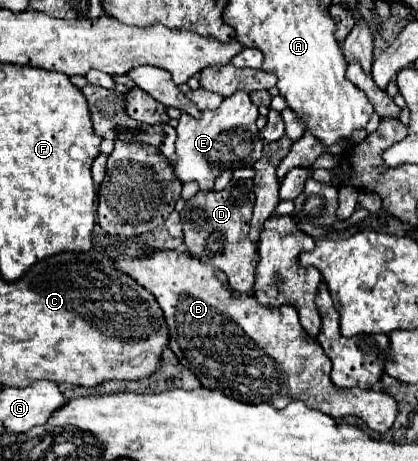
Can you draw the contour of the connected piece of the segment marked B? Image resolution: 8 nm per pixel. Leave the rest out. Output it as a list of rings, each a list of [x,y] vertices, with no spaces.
[[[128,244],[128,248],[124,252],[118,252],[118,256],[114,258],[116,266],[122,272],[126,272],[130,278],[134,278],[140,286],[144,286],[150,294],[154,294],[170,330],[172,352],[202,382],[204,388],[220,390],[228,398],[240,402],[248,402],[248,404],[266,402],[274,408],[284,408],[292,400],[302,400],[308,408],[320,410],[332,416],[334,420],[360,418],[374,432],[390,430],[396,418],[394,398],[388,396],[386,392],[360,390],[360,388],[336,390],[330,380],[332,369],[330,358],[322,352],[322,346],[318,342],[310,340],[294,308],[286,306],[286,308],[272,310],[258,304],[254,296],[230,292],[216,268],[210,268],[208,264],[190,258],[186,252],[178,254],[174,250],[166,250],[166,252],[154,252],[150,256],[138,256],[138,252],[140,252],[138,244]]]

